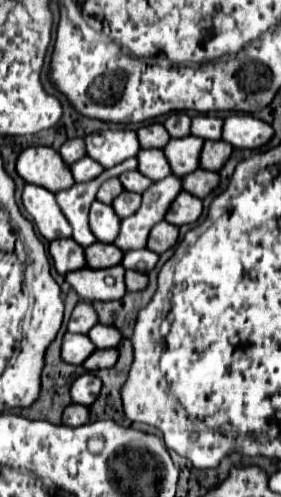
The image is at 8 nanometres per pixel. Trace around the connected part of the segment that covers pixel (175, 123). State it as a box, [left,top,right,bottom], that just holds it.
[165,113,191,139]

